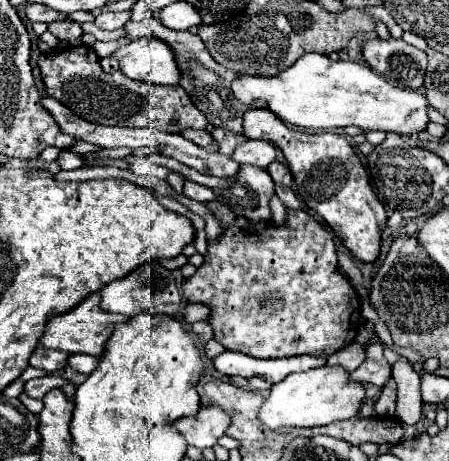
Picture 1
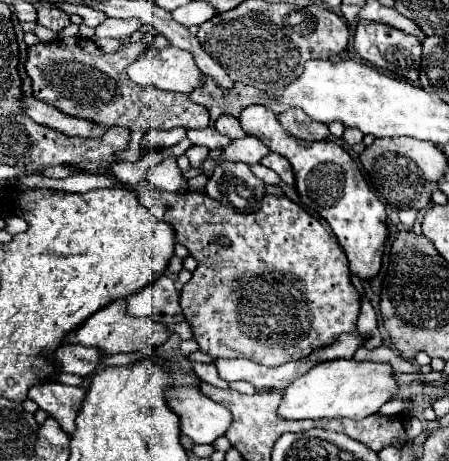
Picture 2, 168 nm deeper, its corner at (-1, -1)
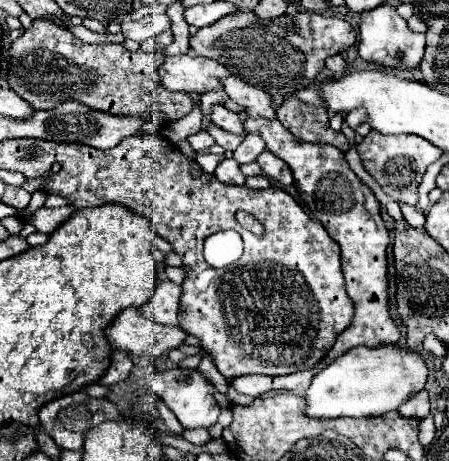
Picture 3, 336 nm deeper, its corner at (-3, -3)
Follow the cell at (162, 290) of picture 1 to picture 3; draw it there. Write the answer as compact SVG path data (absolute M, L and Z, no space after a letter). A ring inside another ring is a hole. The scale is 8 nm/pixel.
M165 280L155 288L147 304L141 308L141 312L153 322L175 326L179 318L179 296L181 296L181 286L171 280Z

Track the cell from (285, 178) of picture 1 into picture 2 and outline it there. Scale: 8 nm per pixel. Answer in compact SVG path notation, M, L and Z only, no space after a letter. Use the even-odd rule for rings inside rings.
M275 152L267 154L267 156L261 160L261 164L267 166L267 168L271 168L271 170L275 170L285 184L291 184L291 186L293 186L295 176L293 176L291 164L289 164L289 160L285 160L281 154L275 154Z

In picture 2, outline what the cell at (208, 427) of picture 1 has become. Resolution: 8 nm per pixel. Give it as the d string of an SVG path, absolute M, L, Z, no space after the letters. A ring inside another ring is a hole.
M175 386L169 390L167 400L169 408L181 418L181 432L195 444L213 444L233 422L225 406L203 396L197 388Z

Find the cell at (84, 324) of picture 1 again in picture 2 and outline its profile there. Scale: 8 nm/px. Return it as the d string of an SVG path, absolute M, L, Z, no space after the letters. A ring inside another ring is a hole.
M113 300L111 304L91 314L73 332L69 332L65 344L81 344L81 346L97 348L105 354L117 354L117 352L139 352L145 348L157 348L167 340L167 336L169 336L167 326L161 326L159 322L153 322L149 318L133 318L125 312L125 300Z

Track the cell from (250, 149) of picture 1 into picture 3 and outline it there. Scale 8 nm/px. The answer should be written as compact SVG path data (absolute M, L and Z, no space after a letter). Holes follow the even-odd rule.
M247 134L245 140L239 144L239 148L233 152L233 158L239 164L249 164L253 162L261 152L265 150L265 142L257 134Z

